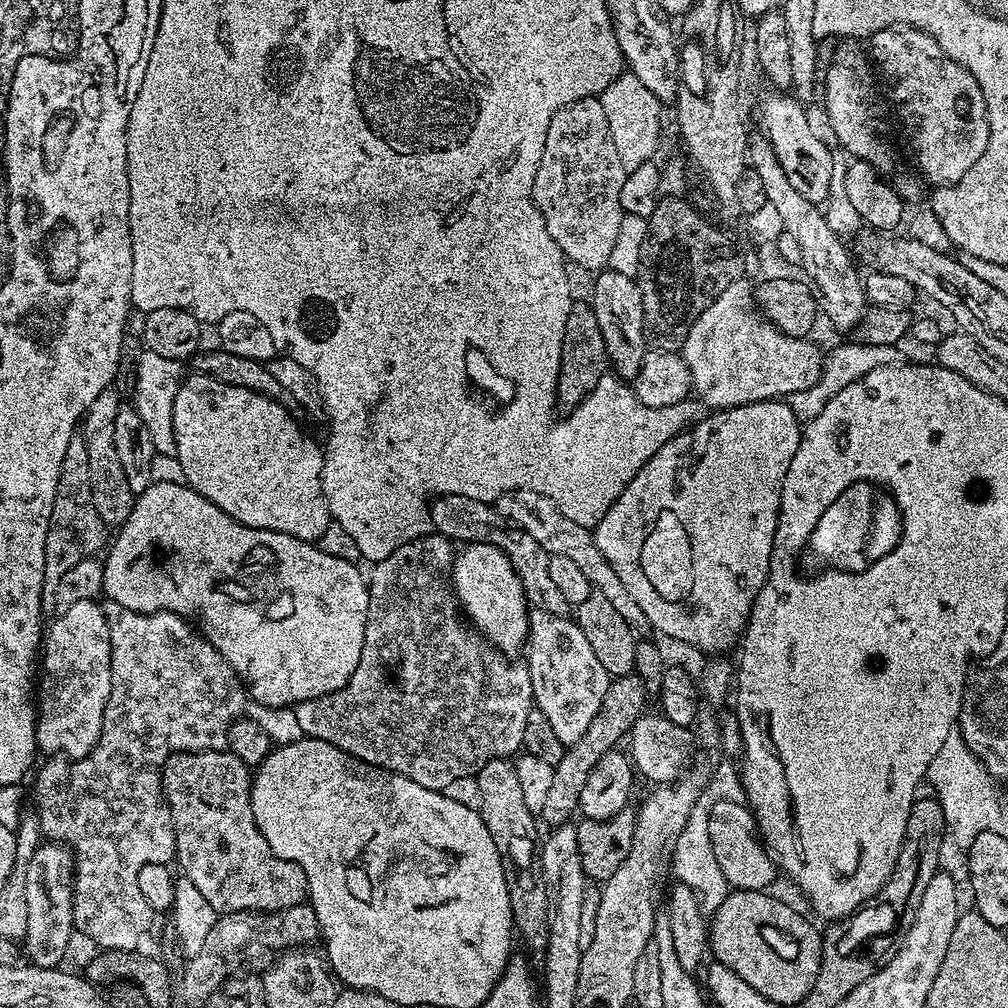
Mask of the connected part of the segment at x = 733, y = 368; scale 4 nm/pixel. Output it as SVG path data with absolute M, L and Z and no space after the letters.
M734 280L730 286L724 288L722 294L695 320L684 347L680 350L681 356L687 362L697 399L712 410L791 396L809 389L814 382L820 380L823 372L823 351L820 352L811 339L784 335L773 327L753 306L753 289L750 286L748 288L744 282Z

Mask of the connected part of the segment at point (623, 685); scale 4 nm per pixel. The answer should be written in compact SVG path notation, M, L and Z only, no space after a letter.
M629 674L627 676L617 676L609 683L606 690L606 698L602 698L602 706L598 714L594 714L594 722L590 722L586 734L578 738L578 742L567 745L564 749L562 762L554 766L554 782L550 785L550 795L546 798L546 806L538 814L541 821L544 820L548 826L567 824L577 815L580 806L580 795L582 786L586 786L586 778L590 778L590 770L598 766L598 761L605 754L617 751L616 744L625 739L626 734L634 726L634 722L639 716L645 715L644 703L650 700L650 694L644 689L644 683L639 676Z

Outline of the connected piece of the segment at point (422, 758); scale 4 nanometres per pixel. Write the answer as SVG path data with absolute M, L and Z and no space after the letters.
M429 534L406 542L402 546L398 546L398 550L394 550L394 554L390 554L384 560L375 561L371 565L372 576L370 572L367 577L368 621L362 646L362 658L358 658L358 666L354 670L354 674L346 686L325 696L302 702L295 705L294 708L298 726L302 726L307 739L330 742L330 746L338 746L338 750L342 750L362 762L372 764L375 768L385 768L387 772L404 775L406 778L418 782L419 786L428 787L430 791L438 792L443 792L445 786L449 782L455 782L457 778L475 776L482 770L482 766L486 766L488 760L515 757L524 747L526 717L532 713L534 707L532 683L527 663L512 664L516 662L510 662L509 657L497 652L494 645L481 632L466 623L456 594L452 590L452 582L448 573L453 559L453 541L439 534Z

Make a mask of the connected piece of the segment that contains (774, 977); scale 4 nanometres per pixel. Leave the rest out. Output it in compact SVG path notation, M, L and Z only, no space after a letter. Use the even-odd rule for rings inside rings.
M732 890L714 913L708 933L708 943L715 963L726 966L742 978L762 998L770 998L777 1006L794 1006L810 994L822 966L824 937L802 913L784 900L771 896L771 891ZM777 932L784 940L792 940L793 948L783 956L768 941L768 933Z

